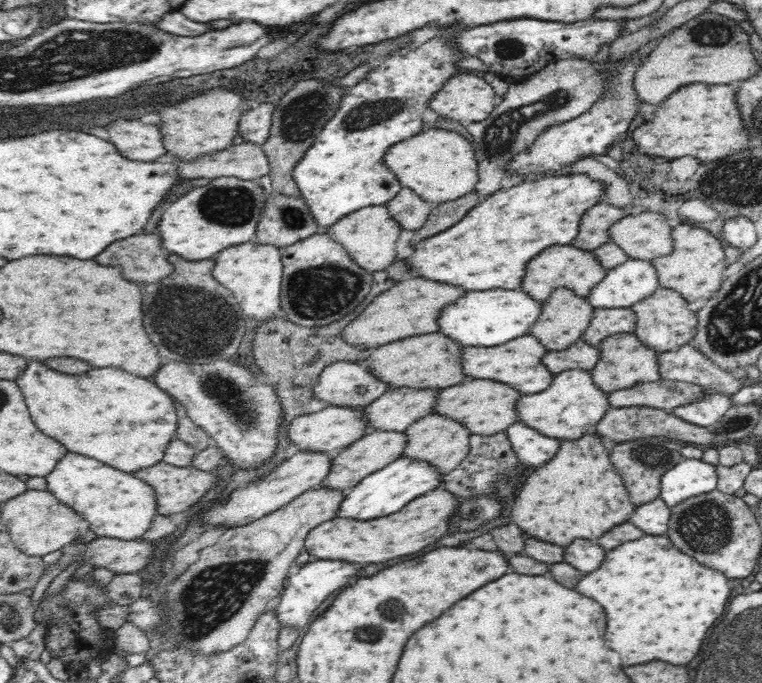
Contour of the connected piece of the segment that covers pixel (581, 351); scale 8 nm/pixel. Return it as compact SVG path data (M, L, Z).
M583 340L570 345L561 351L548 351L542 362L554 374L572 369L592 370L601 357L599 347L592 346Z

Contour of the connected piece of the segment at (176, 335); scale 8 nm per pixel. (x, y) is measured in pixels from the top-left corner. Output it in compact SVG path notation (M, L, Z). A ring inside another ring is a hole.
M169 253L167 259L174 265L170 276L163 278L160 284L144 286L144 328L152 342L156 344L160 356L168 360L178 360L188 364L208 364L217 360L229 360L236 357L236 350L244 338L243 310L234 297L234 294L220 284L213 275L215 259L190 261L181 256Z

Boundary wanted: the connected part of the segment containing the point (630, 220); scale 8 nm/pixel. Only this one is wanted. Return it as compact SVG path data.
M649 211L628 215L610 228L611 240L630 259L652 260L669 255L674 250L674 228L664 215Z

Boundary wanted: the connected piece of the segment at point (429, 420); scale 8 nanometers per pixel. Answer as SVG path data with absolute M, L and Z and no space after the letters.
M432 412L411 424L406 430L406 437L404 456L427 460L445 475L452 472L469 455L472 433L461 422Z

